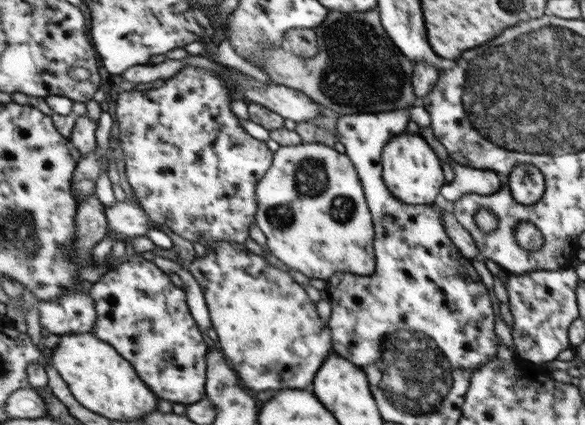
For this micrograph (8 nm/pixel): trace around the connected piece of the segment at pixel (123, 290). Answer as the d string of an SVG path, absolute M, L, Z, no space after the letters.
M137 253L123 260L117 267L109 269L97 282L91 284L87 293L95 303L95 326L91 333L113 345L125 360L130 361L140 380L152 389L158 398L187 406L205 397L207 344L203 342L201 330L189 314L189 308L185 304L185 292L177 288L153 261L146 260Z

